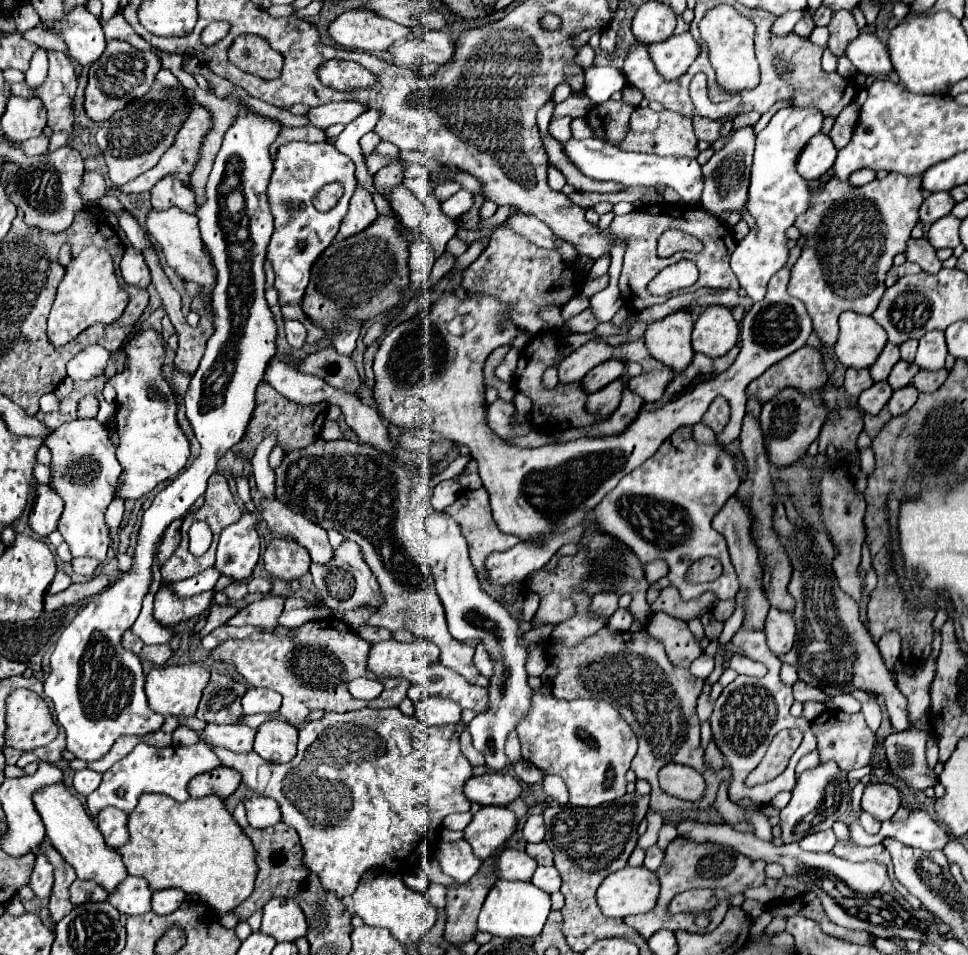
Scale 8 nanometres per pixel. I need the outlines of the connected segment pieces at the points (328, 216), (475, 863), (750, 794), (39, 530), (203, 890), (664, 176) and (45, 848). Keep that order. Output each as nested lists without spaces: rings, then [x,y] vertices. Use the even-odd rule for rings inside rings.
[[[290,142],[278,148],[274,158],[274,172],[268,184],[268,204],[274,216],[274,234],[268,242],[266,260],[272,264],[276,274],[276,290],[280,292],[280,304],[302,302],[304,288],[308,286],[310,266],[336,236],[340,220],[346,216],[354,188],[354,162],[348,156],[340,154],[332,144]],[[332,182],[338,182],[344,194],[340,196],[334,208],[330,208],[328,212],[318,212],[312,202],[318,192]],[[300,244],[304,244],[304,248],[300,248]]]
[[[458,840],[458,842],[442,842],[436,854],[440,868],[444,874],[452,876],[458,884],[468,882],[478,868],[482,866],[482,862],[472,854],[472,848],[466,840]]]
[[[740,626],[740,630],[732,636],[730,644],[734,644],[738,650],[742,650],[744,656],[750,656],[756,662],[766,664],[768,674],[764,678],[752,678],[752,676],[738,676],[734,682],[730,682],[720,698],[714,704],[714,712],[710,716],[710,726],[712,726],[712,736],[714,742],[718,746],[718,750],[724,754],[726,764],[732,768],[732,782],[728,788],[728,796],[732,802],[742,802],[742,800],[752,800],[752,804],[768,804],[778,792],[782,790],[792,790],[796,784],[796,776],[794,776],[794,768],[798,764],[798,760],[802,756],[806,756],[808,752],[816,750],[816,738],[810,730],[810,722],[806,718],[794,718],[790,716],[790,706],[794,702],[792,698],[792,688],[784,686],[780,682],[780,658],[774,656],[768,646],[766,646],[766,636],[762,630],[748,630],[744,626]],[[784,728],[798,728],[804,738],[802,744],[798,746],[798,750],[794,752],[794,756],[790,758],[788,768],[776,776],[772,782],[762,784],[762,786],[754,786],[754,788],[746,788],[744,780],[746,776],[760,764],[760,760],[764,758],[772,738],[784,730]]]
[[[40,484],[36,490],[36,500],[34,500],[34,508],[30,512],[30,528],[38,534],[38,536],[48,536],[50,532],[56,530],[58,526],[58,518],[62,514],[64,502],[60,500],[60,496],[56,492],[52,492],[50,486]]]
[[[148,794],[142,796],[134,812],[128,816],[130,842],[118,848],[122,854],[122,862],[130,876],[142,876],[148,880],[152,890],[164,888],[180,888],[186,894],[198,894],[204,904],[208,904],[216,914],[232,912],[240,902],[244,902],[252,890],[256,880],[256,854],[252,842],[236,822],[236,818],[228,812],[226,802],[218,796],[206,798],[188,798],[186,802],[176,802],[164,794]]]
[[[570,138],[566,144],[562,144],[564,152],[568,158],[590,178],[594,180],[614,180],[624,186],[670,186],[674,188],[680,198],[686,204],[698,202],[702,196],[702,166],[696,160],[688,158],[660,158],[654,154],[636,154],[636,152],[622,152],[616,146],[600,140],[600,138],[590,138],[590,140],[574,140]]]
[[[48,838],[42,840],[40,850],[48,856],[48,862],[54,866],[54,890],[52,890],[52,902],[50,902],[52,912],[54,912],[54,896],[58,900],[62,900],[64,898],[62,894],[66,894],[68,886],[76,880],[76,874],[74,874],[74,868],[64,858],[60,858],[60,854],[56,850],[52,850],[52,844],[48,844]]]

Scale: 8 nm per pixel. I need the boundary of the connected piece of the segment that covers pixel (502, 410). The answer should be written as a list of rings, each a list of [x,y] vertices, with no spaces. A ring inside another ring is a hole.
[[[498,398],[496,402],[486,406],[486,422],[488,426],[500,436],[500,438],[514,438],[514,436],[524,436],[532,430],[530,422],[524,422],[520,426],[510,426],[512,424],[512,416],[514,416],[514,404],[506,402],[502,398]]]

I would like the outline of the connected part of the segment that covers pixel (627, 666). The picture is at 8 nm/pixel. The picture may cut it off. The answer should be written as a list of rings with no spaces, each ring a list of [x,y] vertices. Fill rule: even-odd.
[[[606,628],[598,630],[594,636],[586,638],[576,648],[564,648],[560,644],[548,644],[546,648],[548,662],[558,666],[556,686],[552,684],[552,694],[558,700],[574,700],[574,698],[600,698],[610,702],[622,718],[632,726],[638,736],[638,752],[632,760],[632,770],[638,778],[644,778],[652,784],[650,808],[662,814],[674,810],[708,810],[714,808],[714,796],[720,782],[730,780],[730,770],[722,768],[718,774],[710,772],[704,766],[704,750],[700,750],[700,724],[696,716],[696,700],[702,692],[704,680],[690,674],[690,670],[676,668],[660,642],[654,640],[648,632],[618,632],[612,634]],[[666,762],[680,762],[696,768],[704,780],[706,790],[704,796],[696,802],[678,800],[666,794],[656,782],[658,770]]]

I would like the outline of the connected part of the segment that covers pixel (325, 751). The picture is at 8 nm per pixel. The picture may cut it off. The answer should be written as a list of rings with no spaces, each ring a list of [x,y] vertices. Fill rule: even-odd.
[[[364,708],[364,710],[356,710],[356,712],[344,712],[344,714],[324,714],[320,720],[308,722],[304,728],[300,728],[300,738],[298,738],[298,754],[288,762],[288,764],[268,764],[268,760],[264,760],[262,756],[256,756],[256,752],[246,752],[246,754],[234,754],[230,750],[218,748],[216,756],[220,758],[220,762],[228,768],[234,768],[242,774],[242,782],[256,794],[260,796],[268,796],[274,798],[280,808],[282,808],[282,822],[292,826],[302,842],[304,848],[304,860],[302,864],[310,868],[312,874],[316,874],[320,878],[320,884],[326,892],[334,892],[340,900],[350,898],[352,892],[358,888],[358,880],[360,876],[370,870],[370,868],[382,868],[384,872],[390,874],[406,874],[418,868],[418,864],[422,860],[428,860],[434,856],[436,848],[438,848],[438,834],[440,834],[440,826],[442,820],[448,814],[456,814],[456,812],[468,812],[470,810],[470,800],[464,796],[462,788],[468,782],[468,778],[472,778],[472,764],[468,764],[468,760],[462,756],[460,746],[458,746],[458,738],[460,734],[466,730],[468,726],[460,720],[458,724],[450,724],[450,726],[442,726],[442,728],[430,728],[426,724],[420,724],[420,720],[416,720],[416,716],[404,716],[398,708],[384,708],[384,710],[372,710],[372,708]],[[402,732],[408,736],[408,746],[398,744],[396,734]]]

